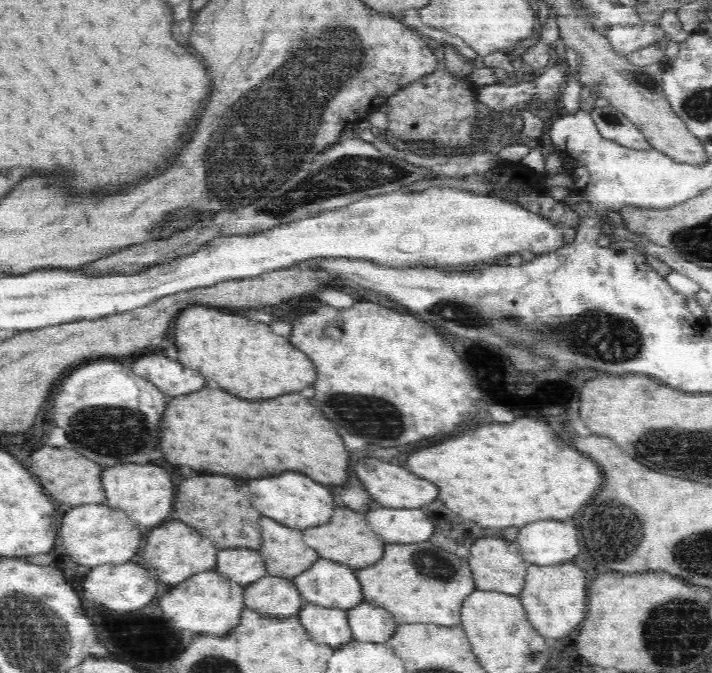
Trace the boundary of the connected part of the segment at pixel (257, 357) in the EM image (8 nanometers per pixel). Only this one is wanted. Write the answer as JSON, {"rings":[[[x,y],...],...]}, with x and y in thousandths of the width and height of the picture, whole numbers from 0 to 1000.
{"rings":[[[270,455],[258,461],[247,475],[246,514],[251,541],[277,550],[295,574],[343,588],[343,594],[421,582],[444,568],[445,553],[433,527],[385,496],[379,484],[301,458]]]}

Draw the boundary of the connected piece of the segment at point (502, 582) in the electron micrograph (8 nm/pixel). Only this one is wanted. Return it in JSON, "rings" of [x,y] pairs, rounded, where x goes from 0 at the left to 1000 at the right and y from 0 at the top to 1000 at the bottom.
{"rings":[[[691,796],[669,801],[660,814],[656,834],[663,848],[669,875],[706,880],[719,886],[726,886],[733,880],[744,838],[737,834],[726,807],[718,796],[716,799],[708,799],[708,802],[691,799]]]}

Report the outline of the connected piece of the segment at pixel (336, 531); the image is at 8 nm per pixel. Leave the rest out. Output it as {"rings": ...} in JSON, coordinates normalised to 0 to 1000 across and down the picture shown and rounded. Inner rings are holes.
{"rings":[[[472,755],[466,770],[455,779],[424,788],[424,799],[449,828],[459,828],[496,845],[514,844],[528,838],[539,823],[542,805],[515,780],[511,764],[503,764],[489,755]]]}

